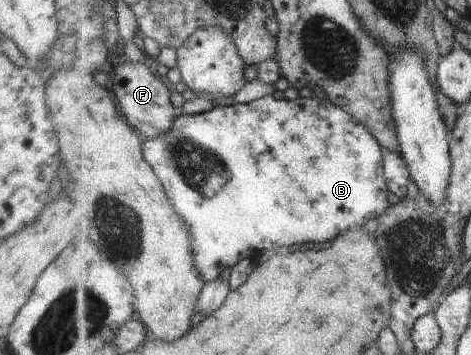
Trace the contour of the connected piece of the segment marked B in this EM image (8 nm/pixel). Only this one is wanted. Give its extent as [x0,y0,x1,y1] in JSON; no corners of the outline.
[144,95,391,283]

